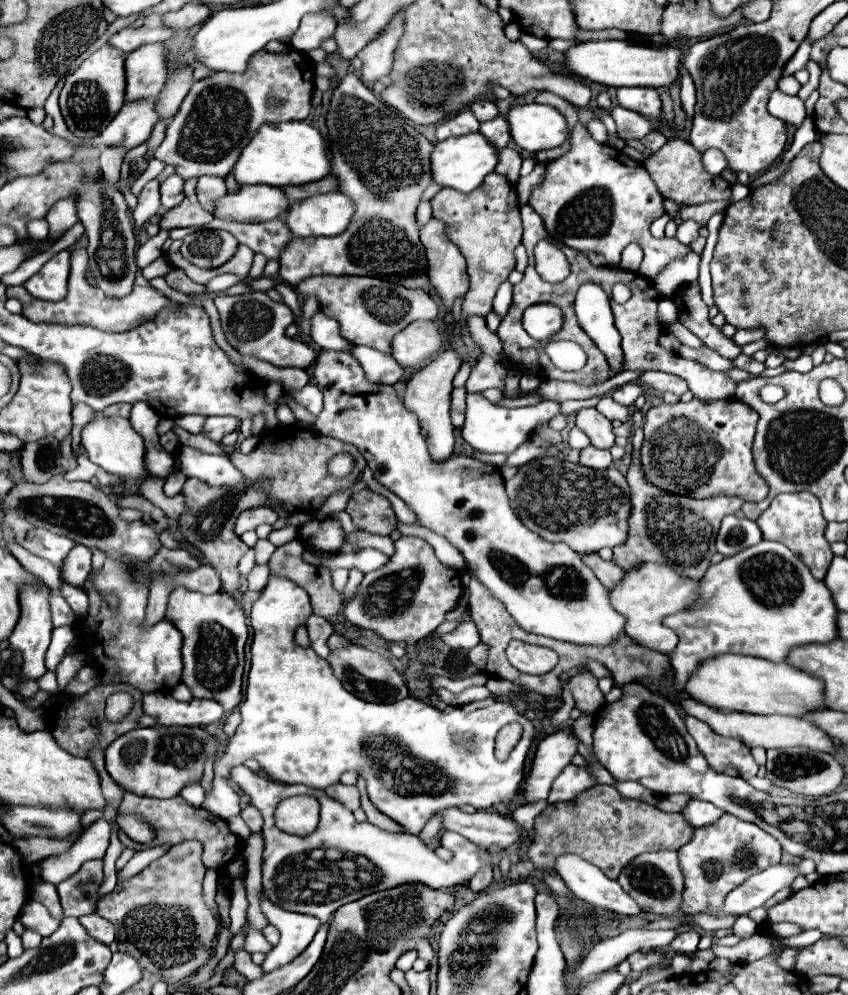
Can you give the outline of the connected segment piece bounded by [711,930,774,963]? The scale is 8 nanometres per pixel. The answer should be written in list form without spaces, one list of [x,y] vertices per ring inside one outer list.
[[[757,930],[748,940],[742,940],[733,947],[713,945],[713,953],[717,957],[726,958],[734,963],[750,963],[772,953],[771,939],[760,930]]]

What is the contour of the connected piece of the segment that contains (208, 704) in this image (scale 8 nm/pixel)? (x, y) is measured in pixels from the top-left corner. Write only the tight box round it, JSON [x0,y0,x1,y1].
[144,692,224,726]

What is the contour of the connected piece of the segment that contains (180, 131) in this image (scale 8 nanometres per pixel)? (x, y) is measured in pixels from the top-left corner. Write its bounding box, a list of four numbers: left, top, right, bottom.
[154,42,314,180]

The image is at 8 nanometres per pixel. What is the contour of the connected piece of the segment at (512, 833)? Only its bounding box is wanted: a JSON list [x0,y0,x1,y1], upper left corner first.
[444,808,522,848]

